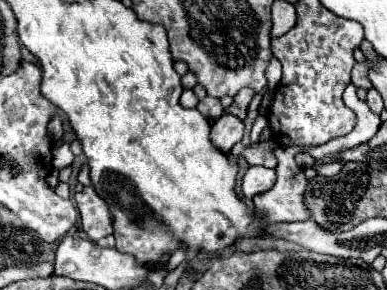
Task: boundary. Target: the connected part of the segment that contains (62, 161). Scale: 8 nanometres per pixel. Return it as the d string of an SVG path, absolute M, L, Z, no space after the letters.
M64 133L64 139L66 139L66 143L62 145L62 147L56 147L54 149L54 169L64 169L64 167L68 167L70 163L72 163L72 153L70 153L70 143L74 141L74 135L66 135Z

